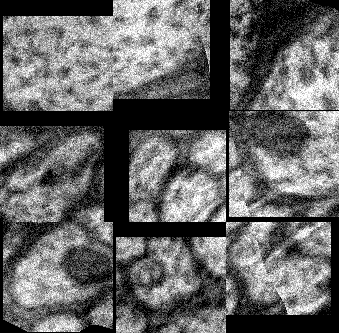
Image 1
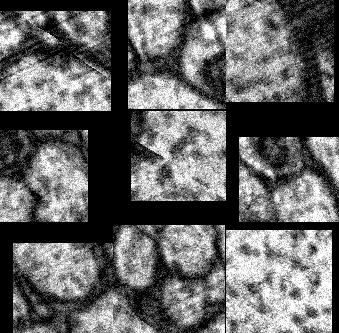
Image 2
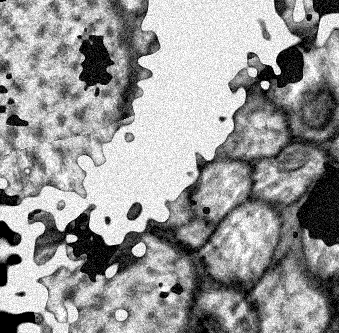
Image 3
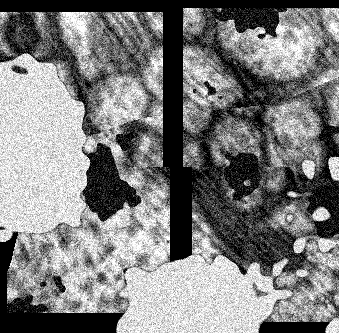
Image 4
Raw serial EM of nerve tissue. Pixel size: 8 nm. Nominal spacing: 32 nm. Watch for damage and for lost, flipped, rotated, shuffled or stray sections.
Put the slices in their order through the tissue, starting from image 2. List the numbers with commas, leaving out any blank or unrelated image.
2, 4, 1, 3

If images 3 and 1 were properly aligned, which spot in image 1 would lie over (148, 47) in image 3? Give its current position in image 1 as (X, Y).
(27, 148)

